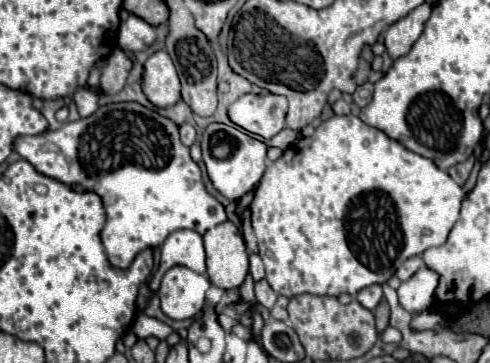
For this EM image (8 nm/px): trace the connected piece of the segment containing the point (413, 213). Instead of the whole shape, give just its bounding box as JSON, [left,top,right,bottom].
[250,114,466,298]

